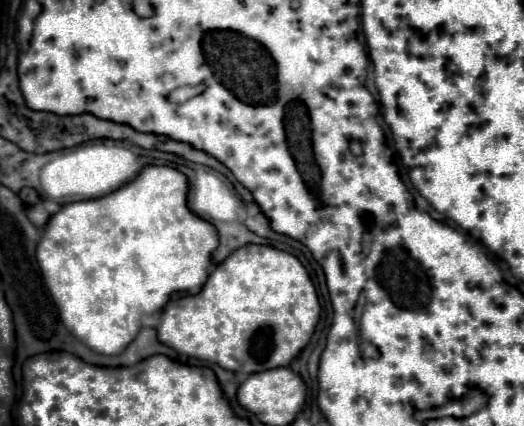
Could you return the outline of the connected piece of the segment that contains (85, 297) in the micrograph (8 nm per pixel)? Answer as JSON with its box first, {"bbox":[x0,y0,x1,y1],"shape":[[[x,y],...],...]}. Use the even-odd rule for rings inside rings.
{"bbox":[36,166,218,356],"shape":[[[148,166],[148,168],[144,168],[132,180],[132,184],[126,184],[126,186],[118,188],[116,192],[112,192],[112,194],[108,194],[104,198],[94,198],[94,200],[82,200],[82,202],[64,204],[60,208],[60,212],[56,212],[48,220],[46,230],[44,230],[44,236],[42,236],[42,240],[38,242],[38,248],[36,248],[36,260],[38,260],[38,266],[42,270],[42,278],[46,282],[46,288],[50,290],[52,300],[58,306],[58,312],[60,312],[60,318],[62,318],[64,326],[76,338],[80,338],[82,344],[86,344],[94,352],[106,354],[106,356],[114,356],[114,354],[120,354],[136,338],[136,334],[140,330],[140,318],[146,316],[146,314],[160,312],[164,308],[164,302],[168,302],[168,298],[170,298],[172,292],[184,290],[184,292],[196,294],[196,290],[200,290],[200,286],[204,284],[204,278],[208,278],[208,270],[206,268],[210,266],[210,254],[216,250],[216,246],[218,246],[216,228],[210,222],[206,222],[202,218],[196,218],[186,208],[186,176],[180,174],[174,168],[168,168],[168,166]]]}

